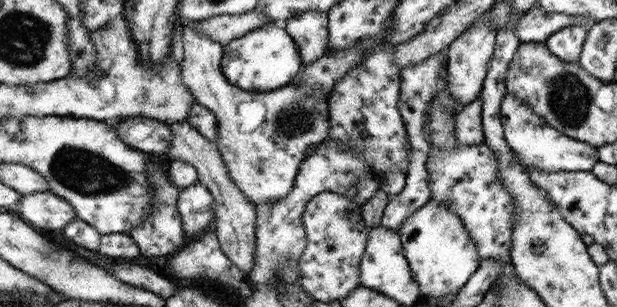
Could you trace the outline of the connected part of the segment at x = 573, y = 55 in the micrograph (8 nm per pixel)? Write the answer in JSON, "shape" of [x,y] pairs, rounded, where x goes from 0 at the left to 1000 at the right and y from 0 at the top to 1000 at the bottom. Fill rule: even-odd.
{"shape":[[[942,81],[919,85],[898,101],[883,147],[904,192],[919,202],[937,199],[951,121],[953,91]]]}

